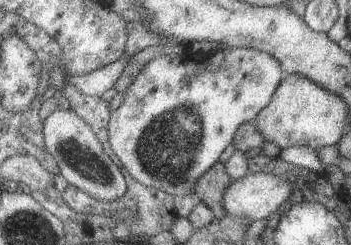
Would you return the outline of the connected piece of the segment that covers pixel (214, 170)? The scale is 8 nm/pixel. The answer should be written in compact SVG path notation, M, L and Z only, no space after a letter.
M217 160L194 183L193 197L195 202L204 203L212 213L214 219L223 219L226 216L222 209L222 192L232 183L232 179L224 171L224 161Z

